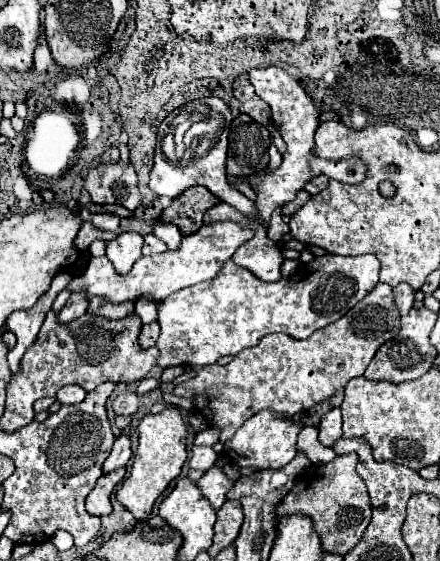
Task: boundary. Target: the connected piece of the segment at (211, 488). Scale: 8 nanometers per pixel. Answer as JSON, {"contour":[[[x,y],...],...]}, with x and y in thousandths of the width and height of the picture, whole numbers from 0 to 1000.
{"contour":[[[486,831],[482,838],[473,838],[450,859],[450,873],[459,877],[459,884],[468,884],[468,891],[482,898],[486,909],[500,909],[505,898],[514,895],[514,877],[523,873],[532,859],[514,852],[514,845],[505,841],[505,834]]]}

